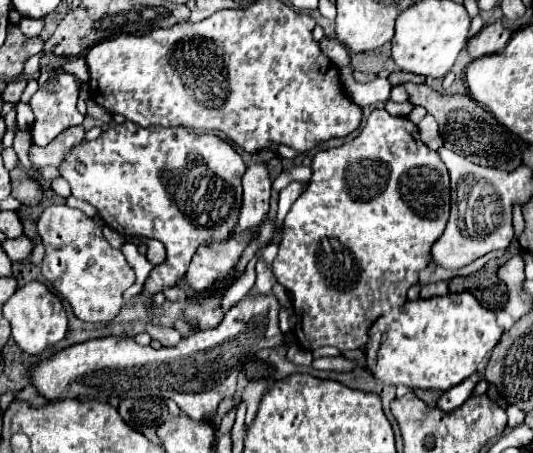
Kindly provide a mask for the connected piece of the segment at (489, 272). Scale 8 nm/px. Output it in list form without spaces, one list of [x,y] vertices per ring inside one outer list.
[[[491,260],[481,268],[481,272],[475,272],[475,274],[465,276],[465,278],[455,276],[449,282],[449,292],[471,292],[473,296],[479,298],[479,302],[485,308],[501,310],[501,306],[507,300],[507,288],[497,278],[497,268],[501,264],[503,264],[501,260]]]

